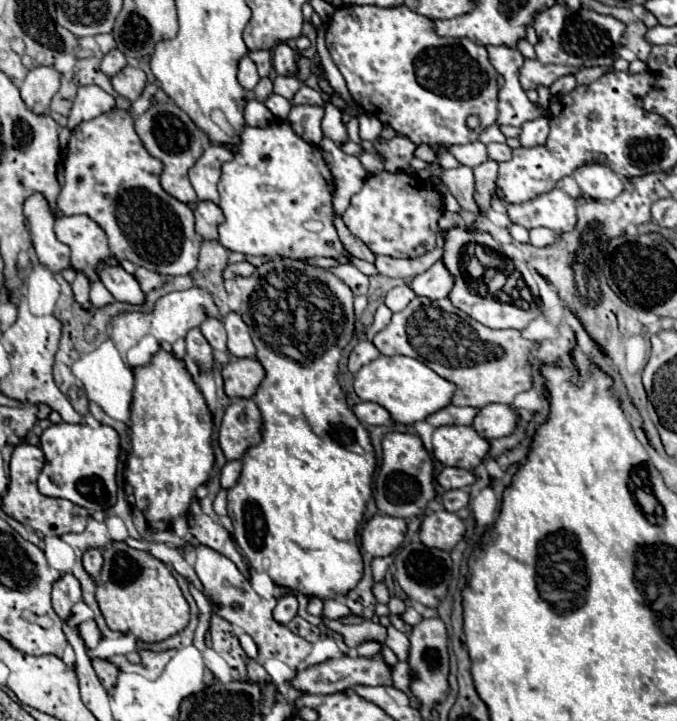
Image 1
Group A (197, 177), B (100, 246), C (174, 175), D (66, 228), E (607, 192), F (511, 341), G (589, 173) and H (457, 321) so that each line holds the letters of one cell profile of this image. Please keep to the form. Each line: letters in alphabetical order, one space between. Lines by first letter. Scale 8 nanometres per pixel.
A
B D
C
E G
F H

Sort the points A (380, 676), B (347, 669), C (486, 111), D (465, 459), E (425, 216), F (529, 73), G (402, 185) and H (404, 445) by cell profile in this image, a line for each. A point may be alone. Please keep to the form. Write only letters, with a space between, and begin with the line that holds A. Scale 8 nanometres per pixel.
A B
C
D
E G
F
H

